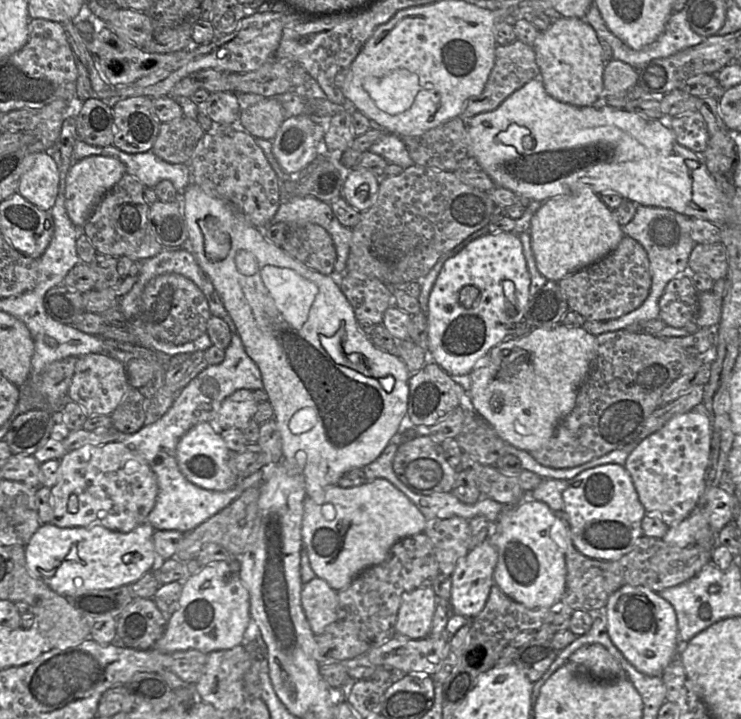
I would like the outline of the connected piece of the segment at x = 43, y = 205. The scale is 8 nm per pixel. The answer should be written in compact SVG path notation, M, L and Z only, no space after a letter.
M45 152L35 154L33 165L22 174L17 193L43 211L49 212L55 204L59 188L59 170L54 160Z

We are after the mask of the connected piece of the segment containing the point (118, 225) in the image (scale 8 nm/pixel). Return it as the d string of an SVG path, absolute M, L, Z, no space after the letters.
M125 174L101 199L80 229L98 254L127 257L133 261L148 259L164 248L149 222L149 205L144 199L146 187L131 175Z

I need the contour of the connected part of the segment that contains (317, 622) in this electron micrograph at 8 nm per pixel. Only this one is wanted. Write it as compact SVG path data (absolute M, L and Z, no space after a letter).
M315 577L303 585L301 603L305 616L315 635L337 621L338 592L329 584Z

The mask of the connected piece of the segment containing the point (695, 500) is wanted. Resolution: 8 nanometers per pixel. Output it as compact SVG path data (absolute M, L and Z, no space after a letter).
M702 403L691 411L672 417L661 429L646 437L624 464L646 513L658 516L669 528L683 521L697 506L705 490L710 453L711 422Z

